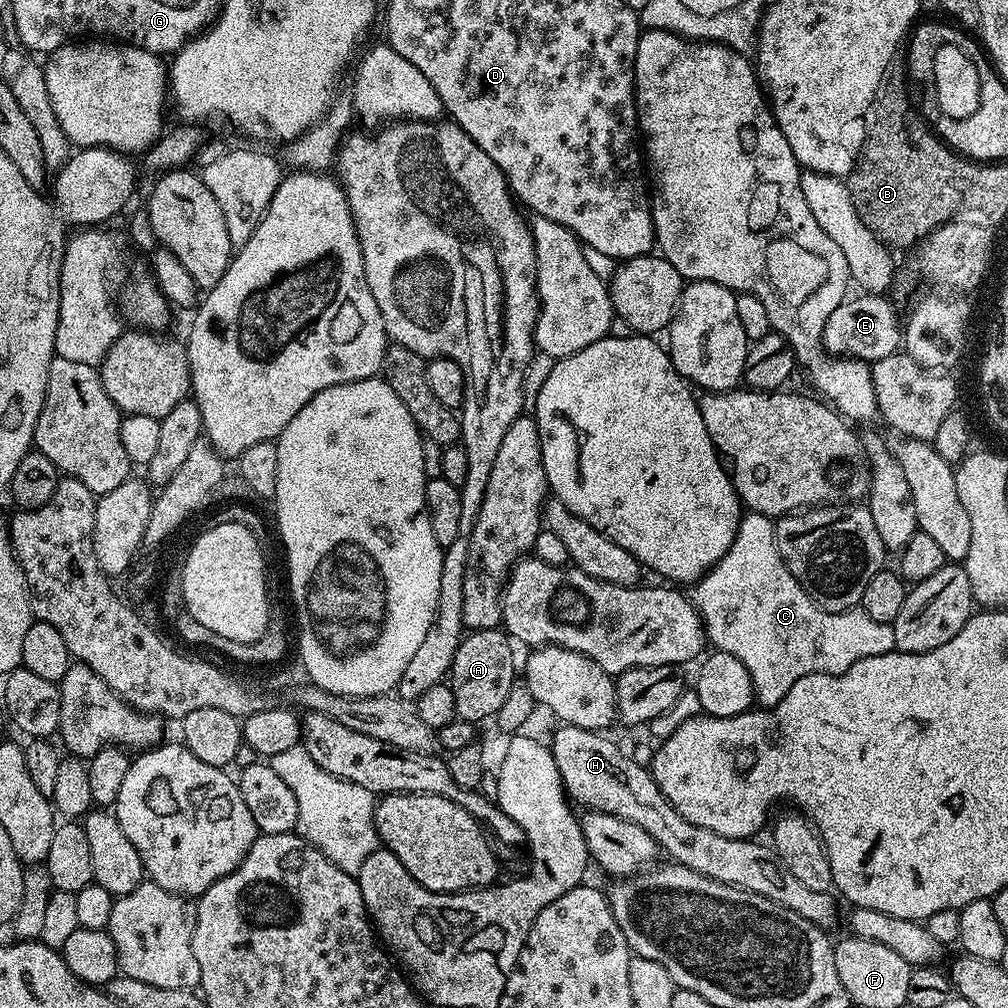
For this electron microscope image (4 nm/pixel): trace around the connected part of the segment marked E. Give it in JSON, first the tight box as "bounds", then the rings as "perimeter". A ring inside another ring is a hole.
{"bounds":[824,294,902,362],"perimeter":[[[884,294],[853,295],[846,298],[826,318],[824,327],[825,352],[847,358],[849,360],[863,360],[875,362],[886,358],[886,354],[894,354],[902,344],[902,316],[896,313],[896,308]],[[853,299],[853,300],[852,300]]]}

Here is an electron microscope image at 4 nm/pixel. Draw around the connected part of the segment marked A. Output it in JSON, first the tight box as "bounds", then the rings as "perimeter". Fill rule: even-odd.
{"bounds":[450,628,518,722],"perimeter":[[[478,628],[461,639],[450,673],[454,706],[459,719],[481,722],[491,721],[495,717],[518,676],[518,664],[512,661],[511,646],[509,637],[500,628]]]}

